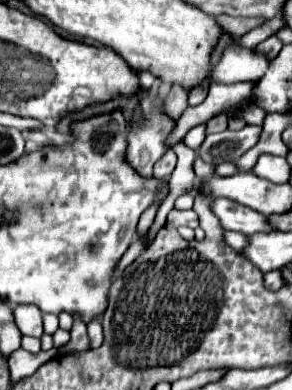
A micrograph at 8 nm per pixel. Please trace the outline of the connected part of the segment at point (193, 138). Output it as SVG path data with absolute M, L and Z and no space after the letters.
M205 123L193 127L193 129L185 135L185 143L187 143L191 149L197 149L197 147L201 145L201 141L205 139L205 131L207 131L207 125L205 125Z

